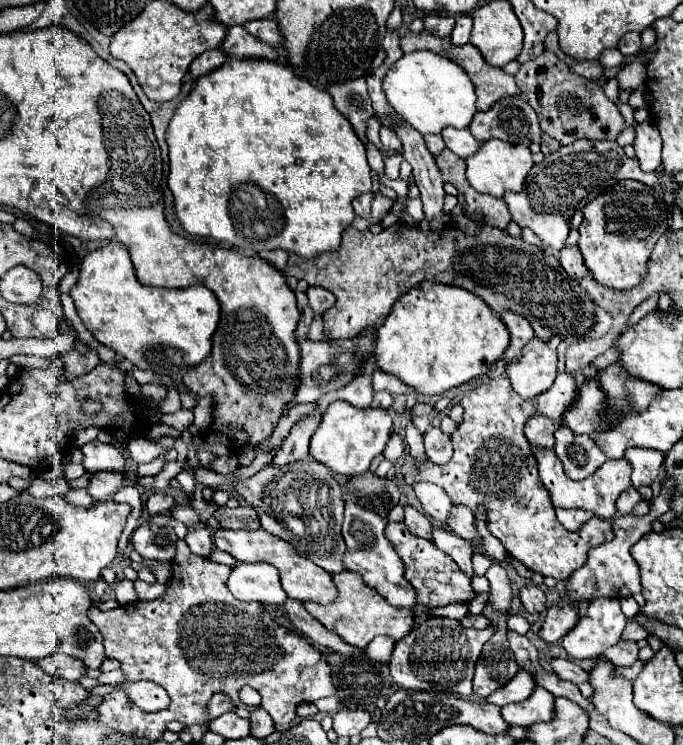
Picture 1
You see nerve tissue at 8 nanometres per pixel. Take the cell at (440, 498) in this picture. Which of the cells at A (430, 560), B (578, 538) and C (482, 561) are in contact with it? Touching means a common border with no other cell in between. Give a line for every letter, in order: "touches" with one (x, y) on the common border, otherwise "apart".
A: apart
B: touches (437, 485)
C: apart

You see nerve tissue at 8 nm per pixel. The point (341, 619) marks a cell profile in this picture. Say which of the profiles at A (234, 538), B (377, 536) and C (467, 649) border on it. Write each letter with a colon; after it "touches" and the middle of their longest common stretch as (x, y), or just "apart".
A: touches (328, 603)
B: touches (377, 590)
C: touches (407, 634)

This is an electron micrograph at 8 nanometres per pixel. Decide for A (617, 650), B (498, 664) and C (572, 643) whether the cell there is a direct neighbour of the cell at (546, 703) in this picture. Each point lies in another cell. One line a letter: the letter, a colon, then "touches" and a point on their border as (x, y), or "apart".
A: apart
B: apart
C: apart

